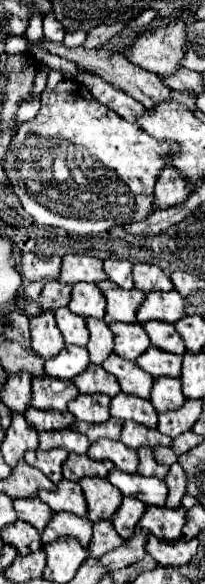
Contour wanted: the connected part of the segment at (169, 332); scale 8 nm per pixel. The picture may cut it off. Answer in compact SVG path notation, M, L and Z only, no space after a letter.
M146 321L142 327L146 329L152 345L166 349L170 353L176 353L176 355L184 355L184 351L186 351L184 341L176 333L174 325L168 325L166 321Z

